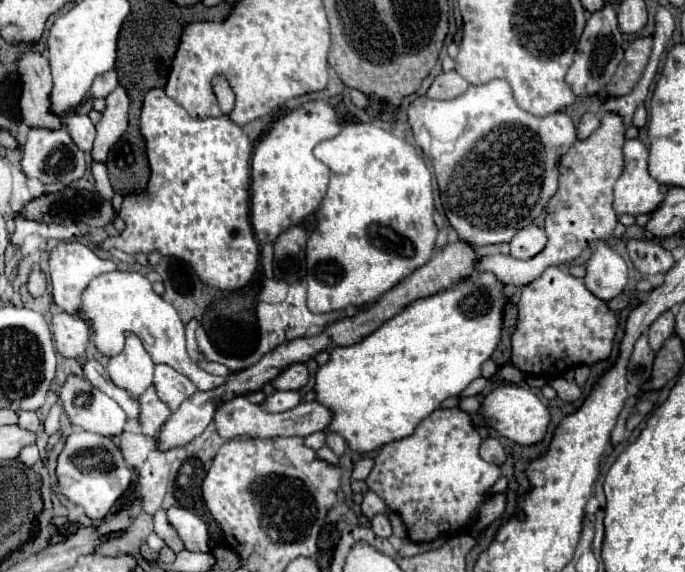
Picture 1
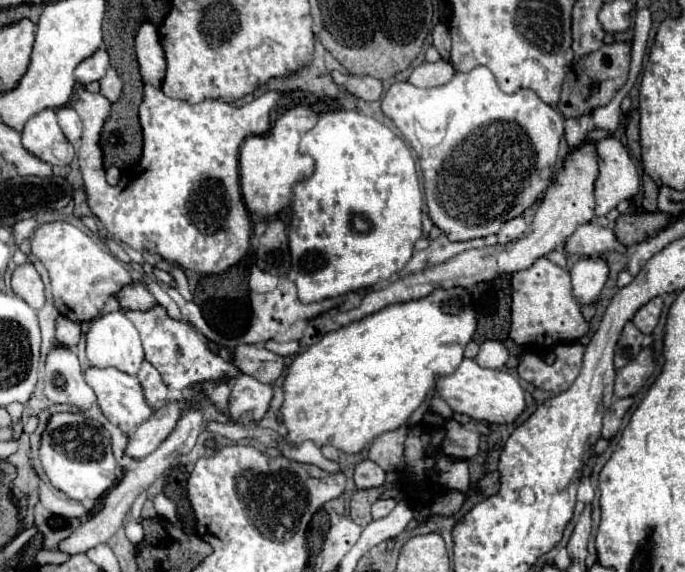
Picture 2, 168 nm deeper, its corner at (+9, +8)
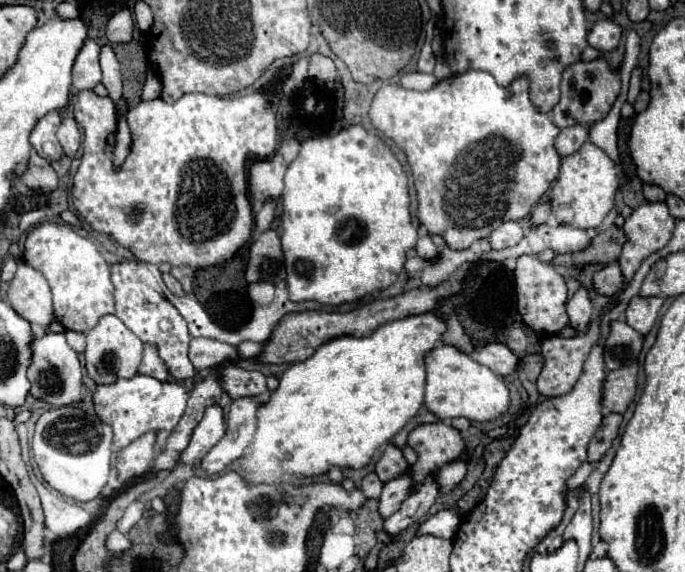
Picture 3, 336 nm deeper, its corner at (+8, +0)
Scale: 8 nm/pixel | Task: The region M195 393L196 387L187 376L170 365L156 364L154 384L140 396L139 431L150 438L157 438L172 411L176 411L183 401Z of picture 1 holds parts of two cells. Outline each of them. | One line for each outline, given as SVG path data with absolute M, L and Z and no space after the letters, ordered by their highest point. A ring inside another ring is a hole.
M164 363L155 366L154 387L159 399L172 411L176 411L183 401L196 393L194 383L187 376Z
M151 384L140 396L139 431L150 438L157 438L161 426L171 414L172 410L159 399L154 384Z

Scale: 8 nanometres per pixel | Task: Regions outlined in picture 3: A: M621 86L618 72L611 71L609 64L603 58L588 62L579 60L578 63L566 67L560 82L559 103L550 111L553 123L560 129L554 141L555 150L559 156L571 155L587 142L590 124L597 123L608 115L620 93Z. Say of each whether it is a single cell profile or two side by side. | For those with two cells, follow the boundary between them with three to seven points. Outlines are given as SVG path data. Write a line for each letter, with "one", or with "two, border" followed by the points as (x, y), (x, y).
A: two, border (589, 126), (572, 124), (560, 129)

